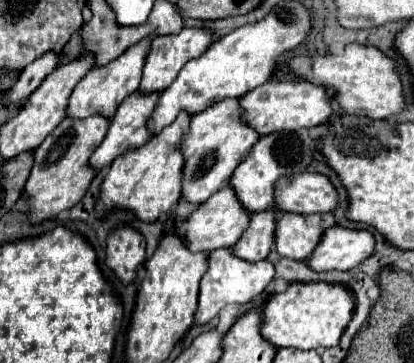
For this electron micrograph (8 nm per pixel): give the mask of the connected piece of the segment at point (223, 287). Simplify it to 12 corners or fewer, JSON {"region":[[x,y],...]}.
{"region":[[211,251],[195,325],[265,291],[275,267]]}

